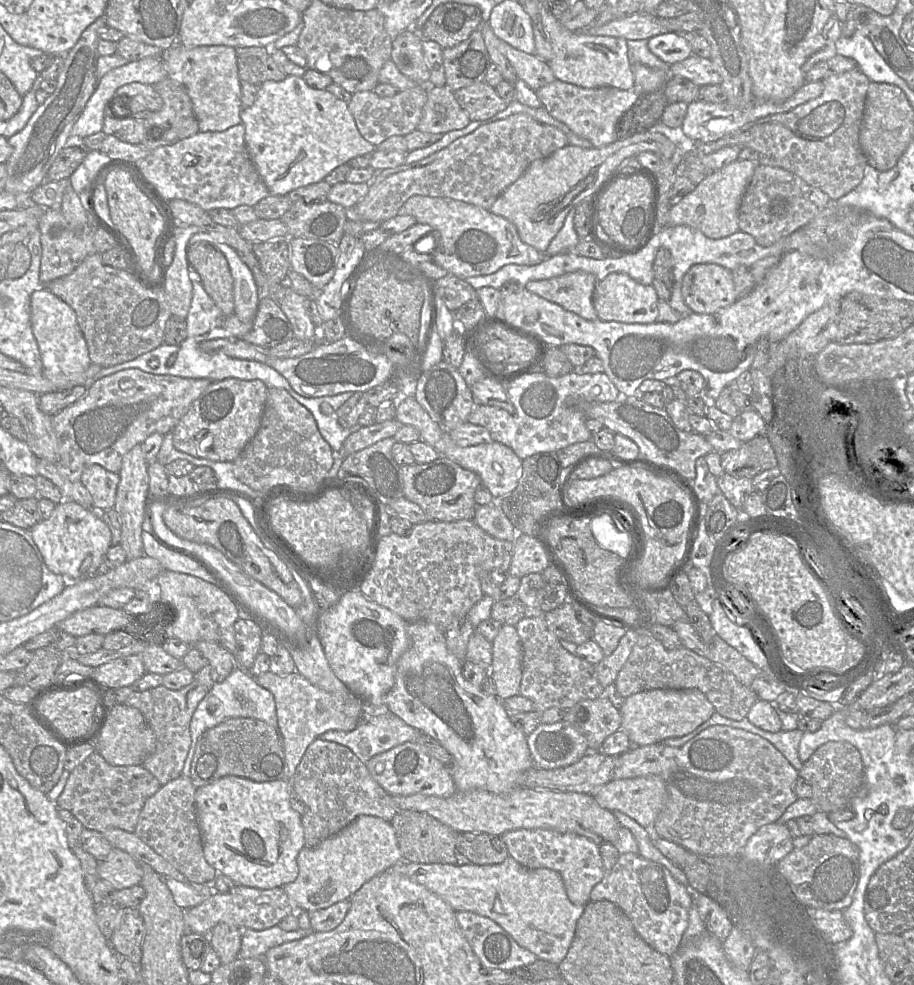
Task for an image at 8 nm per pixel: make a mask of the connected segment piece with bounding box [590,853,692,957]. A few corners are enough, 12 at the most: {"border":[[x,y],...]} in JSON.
{"border":[[620,854],[590,892],[672,956],[692,891],[661,864]]}

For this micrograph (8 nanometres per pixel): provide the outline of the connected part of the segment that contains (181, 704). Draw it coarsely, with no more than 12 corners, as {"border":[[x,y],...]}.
{"border":[[194,680],[133,692],[156,736],[142,766],[161,785],[182,775],[190,722],[209,690]]}

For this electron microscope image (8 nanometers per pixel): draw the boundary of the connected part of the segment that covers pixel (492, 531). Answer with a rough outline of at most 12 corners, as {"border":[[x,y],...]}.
{"border":[[495,498],[477,505],[473,521],[496,539],[516,529]]}

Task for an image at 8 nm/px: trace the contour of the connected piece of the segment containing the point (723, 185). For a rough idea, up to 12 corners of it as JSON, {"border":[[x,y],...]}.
{"border":[[737,159],[672,204],[667,225],[711,239],[740,231],[758,164]]}

